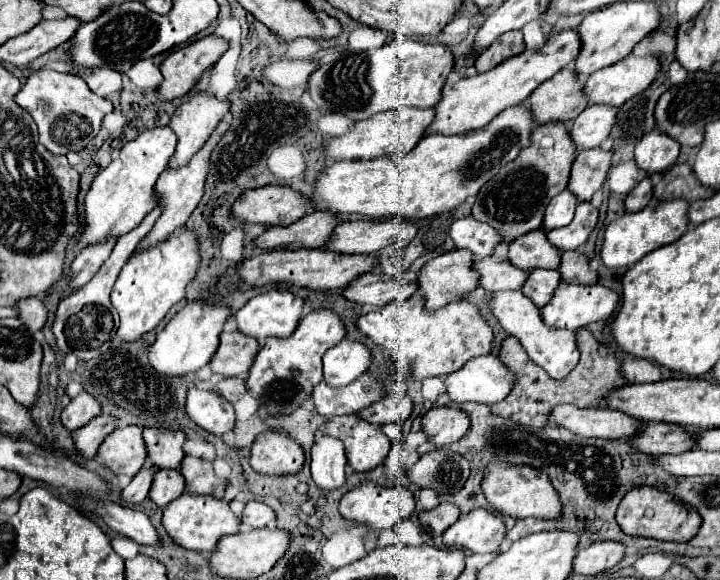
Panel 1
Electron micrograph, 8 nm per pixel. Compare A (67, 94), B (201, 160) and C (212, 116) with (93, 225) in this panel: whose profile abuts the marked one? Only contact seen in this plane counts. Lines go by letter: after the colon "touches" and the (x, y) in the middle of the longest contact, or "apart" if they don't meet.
A: apart
B: touches (154, 187)
C: touches (175, 144)

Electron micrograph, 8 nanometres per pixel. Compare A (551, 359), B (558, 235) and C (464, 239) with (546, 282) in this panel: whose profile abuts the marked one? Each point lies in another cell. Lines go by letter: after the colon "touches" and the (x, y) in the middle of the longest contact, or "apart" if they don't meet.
A: touches (529, 299)
B: apart
C: apart

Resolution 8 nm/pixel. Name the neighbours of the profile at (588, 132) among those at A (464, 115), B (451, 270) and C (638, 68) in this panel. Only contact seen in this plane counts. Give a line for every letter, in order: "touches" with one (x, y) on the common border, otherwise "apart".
A: apart
B: apart
C: touches (603, 104)

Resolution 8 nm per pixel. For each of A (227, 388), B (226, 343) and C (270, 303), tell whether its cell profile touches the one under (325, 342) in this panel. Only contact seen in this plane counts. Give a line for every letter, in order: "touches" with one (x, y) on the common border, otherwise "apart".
A: touches (245, 384)
B: touches (253, 360)
C: touches (282, 338)

